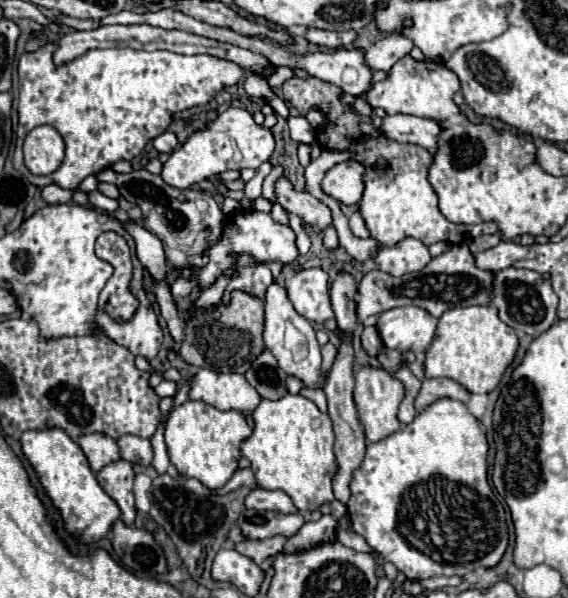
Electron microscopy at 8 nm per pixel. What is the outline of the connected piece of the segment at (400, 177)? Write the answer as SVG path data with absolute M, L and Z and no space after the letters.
M292 77L282 85L284 99L294 105L300 115L306 115L310 107L318 105L328 115L328 125L318 131L318 141L326 149L352 149L356 155L354 159L366 165L364 175L364 197L360 201L360 213L366 221L370 237L380 241L386 247L394 247L406 237L414 237L424 245L432 245L436 241L446 243L462 243L468 237L474 239L478 233L498 233L498 225L494 221L480 223L480 225L454 225L450 223L438 209L438 197L428 183L428 169L434 163L434 153L424 147L412 143L398 143L394 139L386 139L386 135L370 125L368 117L358 115L356 111L344 113L338 95L342 93L336 85L324 83L316 77L300 79Z

